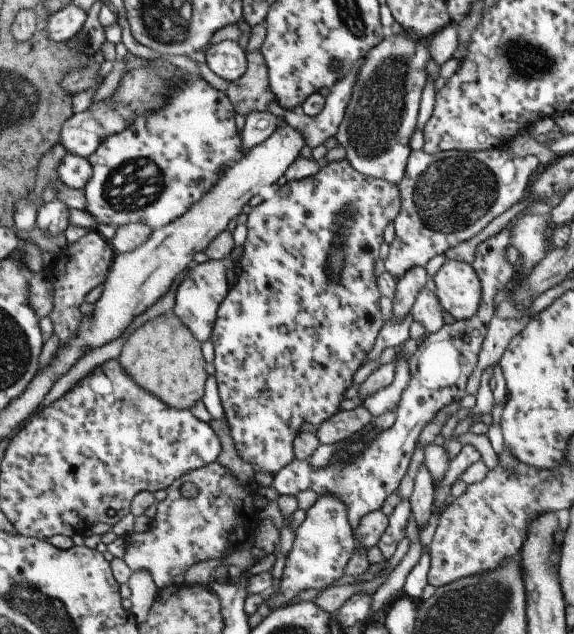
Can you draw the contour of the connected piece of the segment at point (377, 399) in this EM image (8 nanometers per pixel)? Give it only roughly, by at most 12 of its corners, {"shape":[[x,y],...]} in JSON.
{"shape":[[396,353],[393,381],[359,403],[373,419],[398,407],[409,381],[408,360]]}

